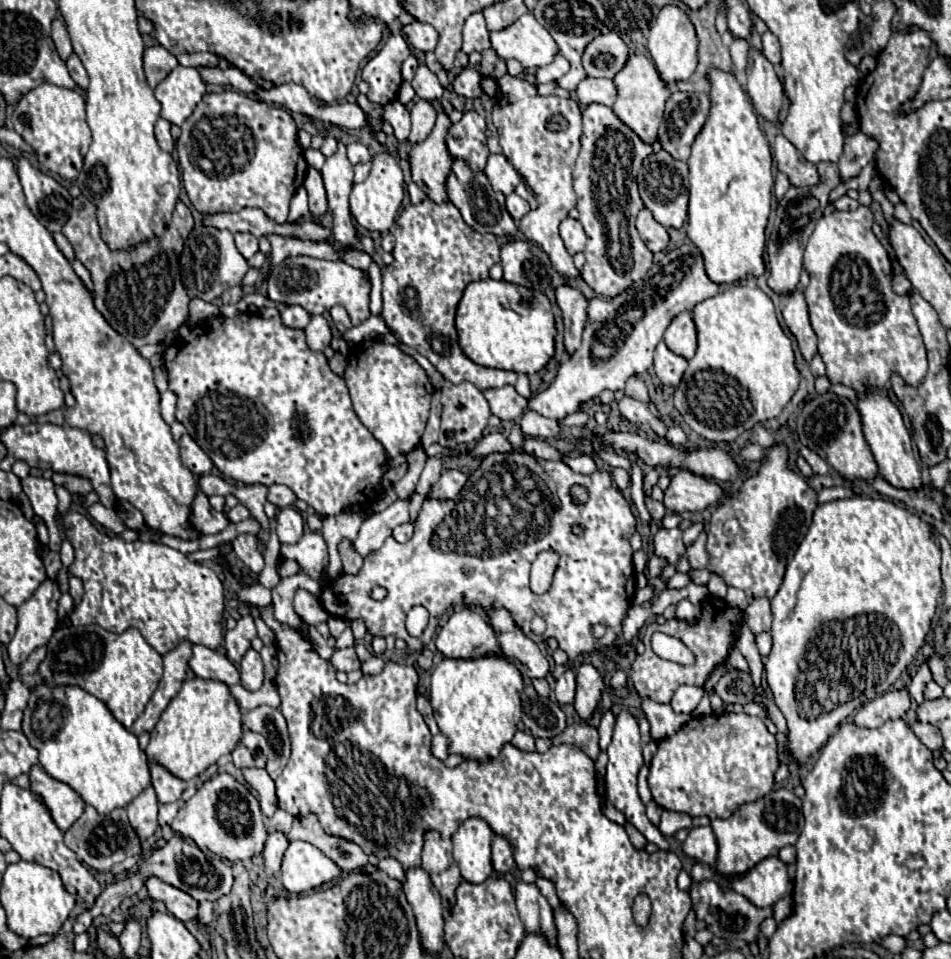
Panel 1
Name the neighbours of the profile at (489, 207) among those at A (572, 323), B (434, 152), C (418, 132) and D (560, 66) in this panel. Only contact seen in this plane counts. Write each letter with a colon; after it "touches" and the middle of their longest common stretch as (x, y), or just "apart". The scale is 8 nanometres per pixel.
A: apart
B: touches (445, 181)
C: apart
D: apart

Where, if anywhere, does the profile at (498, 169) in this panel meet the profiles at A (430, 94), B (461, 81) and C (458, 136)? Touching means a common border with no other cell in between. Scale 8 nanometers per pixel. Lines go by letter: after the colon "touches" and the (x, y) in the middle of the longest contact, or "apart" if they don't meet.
A: apart
B: apart
C: touches (486, 163)

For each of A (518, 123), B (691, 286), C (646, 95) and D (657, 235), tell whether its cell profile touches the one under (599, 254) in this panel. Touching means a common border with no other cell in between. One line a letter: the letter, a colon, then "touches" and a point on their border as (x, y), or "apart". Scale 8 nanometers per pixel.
A: touches (577, 157)
B: touches (622, 292)
C: touches (629, 127)
D: touches (640, 236)

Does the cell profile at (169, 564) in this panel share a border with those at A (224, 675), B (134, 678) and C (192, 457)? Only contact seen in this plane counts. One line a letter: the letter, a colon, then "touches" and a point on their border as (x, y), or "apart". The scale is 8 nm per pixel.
A: touches (205, 645)
B: touches (119, 633)
C: apart

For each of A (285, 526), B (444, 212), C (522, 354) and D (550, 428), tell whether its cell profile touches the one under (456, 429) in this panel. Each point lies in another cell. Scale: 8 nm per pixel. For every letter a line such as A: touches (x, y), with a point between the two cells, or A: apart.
A: apart
B: touches (465, 381)
C: apart
D: apart

